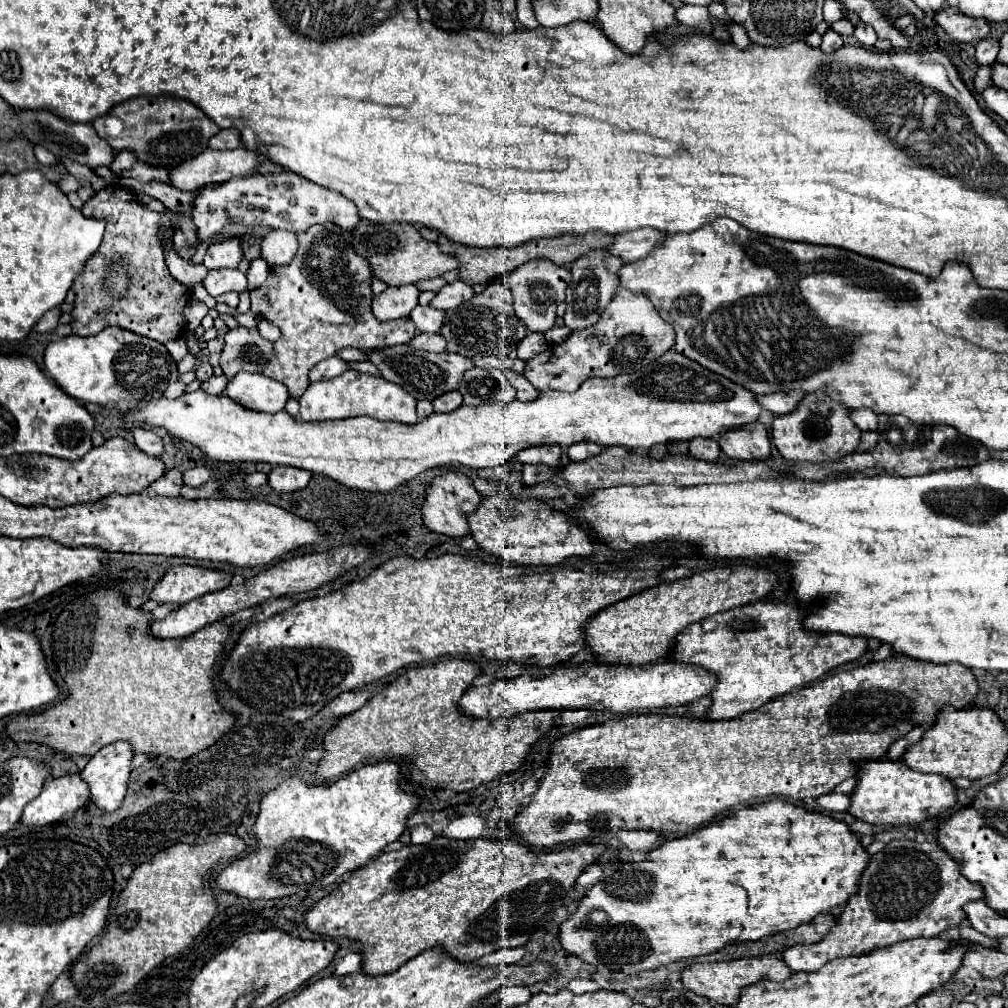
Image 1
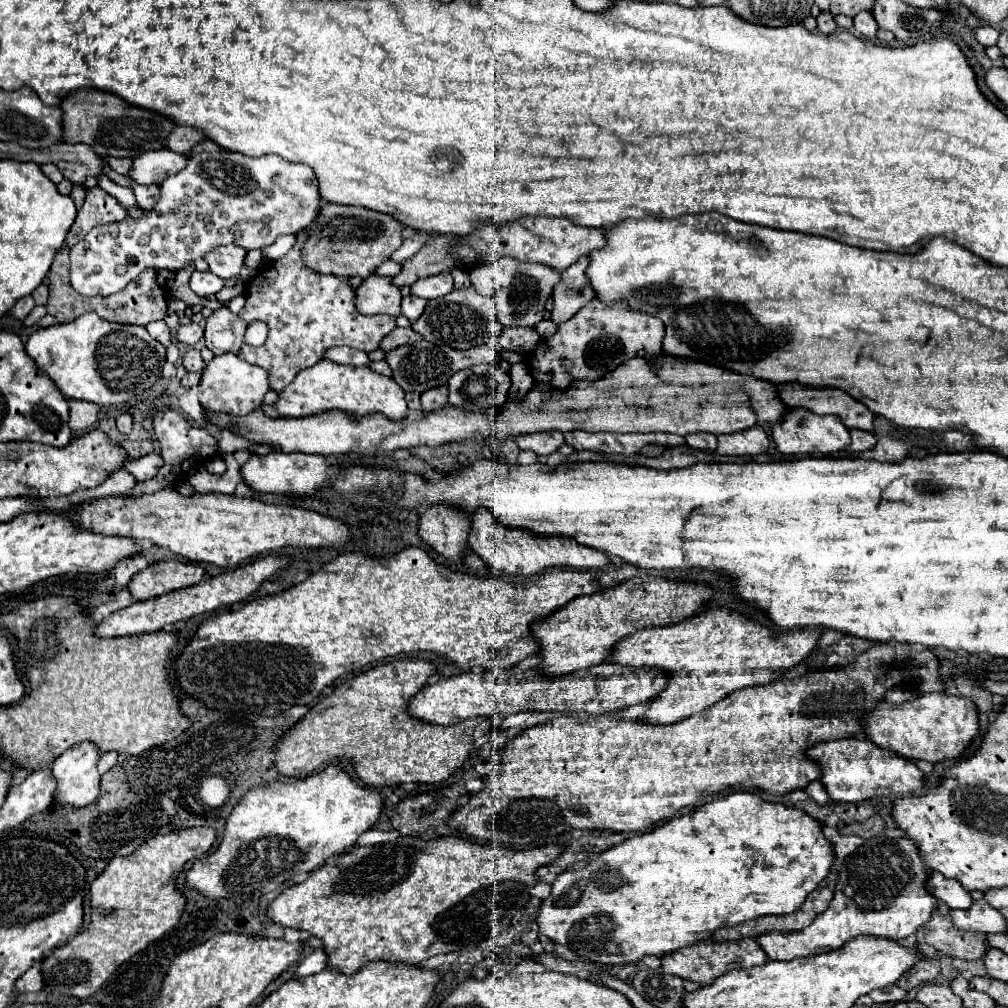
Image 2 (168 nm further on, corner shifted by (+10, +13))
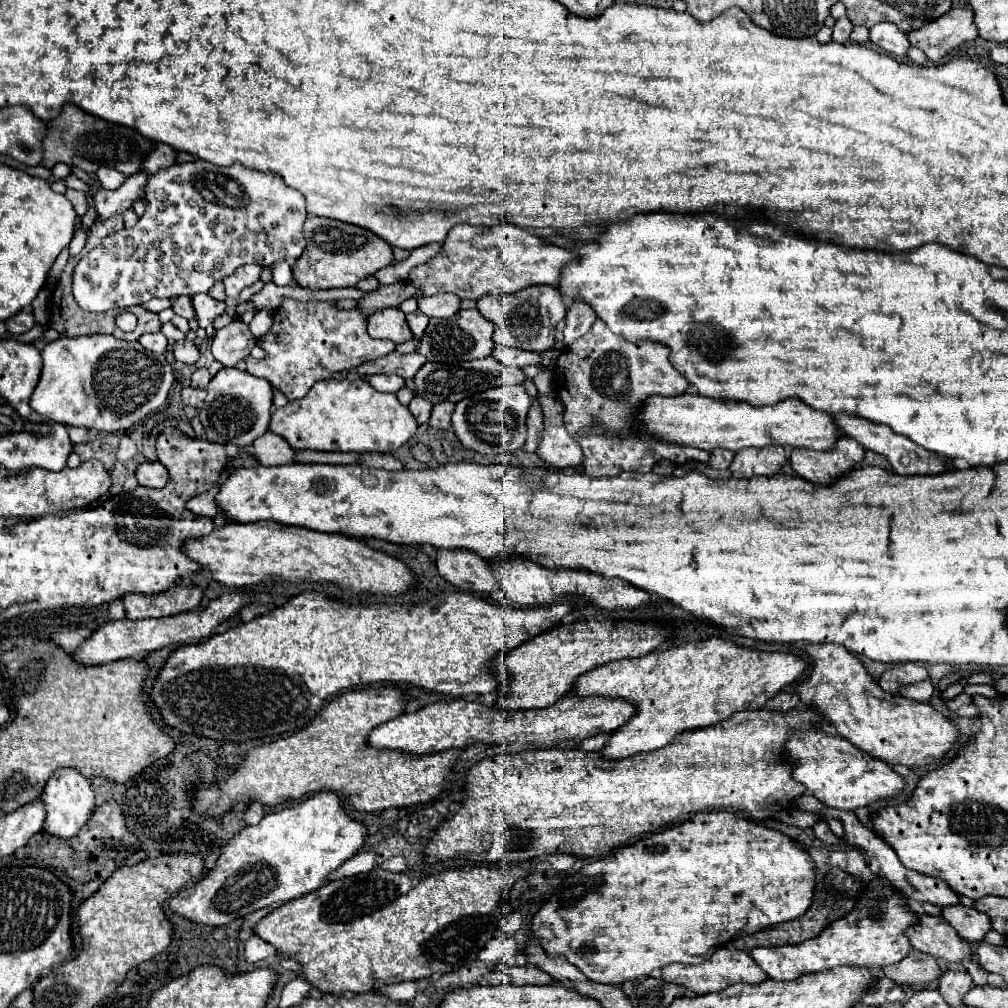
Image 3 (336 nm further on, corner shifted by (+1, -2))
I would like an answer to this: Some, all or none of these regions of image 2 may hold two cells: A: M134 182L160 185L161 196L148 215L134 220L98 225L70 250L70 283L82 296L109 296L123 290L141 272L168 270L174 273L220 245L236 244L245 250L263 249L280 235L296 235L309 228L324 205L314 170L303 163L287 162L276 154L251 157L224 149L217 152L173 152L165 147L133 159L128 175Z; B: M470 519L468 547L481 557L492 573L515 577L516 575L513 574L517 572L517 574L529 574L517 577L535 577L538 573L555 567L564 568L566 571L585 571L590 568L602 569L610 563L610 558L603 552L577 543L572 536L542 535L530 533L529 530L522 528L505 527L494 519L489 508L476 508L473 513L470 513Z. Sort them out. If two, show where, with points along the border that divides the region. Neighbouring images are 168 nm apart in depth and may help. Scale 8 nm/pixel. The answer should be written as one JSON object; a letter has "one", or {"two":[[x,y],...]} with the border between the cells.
{"A":{"two":[[190,153],[184,167],[176,173],[168,175],[159,184]]},"B":"one"}

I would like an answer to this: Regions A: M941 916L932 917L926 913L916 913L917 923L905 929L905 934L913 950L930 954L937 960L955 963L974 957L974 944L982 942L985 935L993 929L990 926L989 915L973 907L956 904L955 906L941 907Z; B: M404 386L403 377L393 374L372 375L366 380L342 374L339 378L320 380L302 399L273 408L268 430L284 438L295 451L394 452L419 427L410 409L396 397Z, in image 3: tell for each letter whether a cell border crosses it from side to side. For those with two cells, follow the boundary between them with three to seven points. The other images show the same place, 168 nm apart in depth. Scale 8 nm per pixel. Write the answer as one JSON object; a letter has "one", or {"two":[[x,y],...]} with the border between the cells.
{"A":{"two":[[941,915],[957,934],[973,945]]},"B":{"two":[[365,381],[378,390],[392,392],[395,395]]}}

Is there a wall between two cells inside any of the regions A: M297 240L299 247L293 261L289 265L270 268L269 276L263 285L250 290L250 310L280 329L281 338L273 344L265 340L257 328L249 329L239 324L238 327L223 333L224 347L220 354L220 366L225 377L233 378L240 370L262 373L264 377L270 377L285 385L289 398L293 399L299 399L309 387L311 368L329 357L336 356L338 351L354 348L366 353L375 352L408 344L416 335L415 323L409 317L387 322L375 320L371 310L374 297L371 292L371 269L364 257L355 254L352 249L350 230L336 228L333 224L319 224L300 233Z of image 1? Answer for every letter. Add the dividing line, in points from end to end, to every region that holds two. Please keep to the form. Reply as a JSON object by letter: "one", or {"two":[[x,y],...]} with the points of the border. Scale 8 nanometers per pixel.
{"A":{"two":[[274,344],[272,346],[273,352],[262,367],[262,372]]}}

